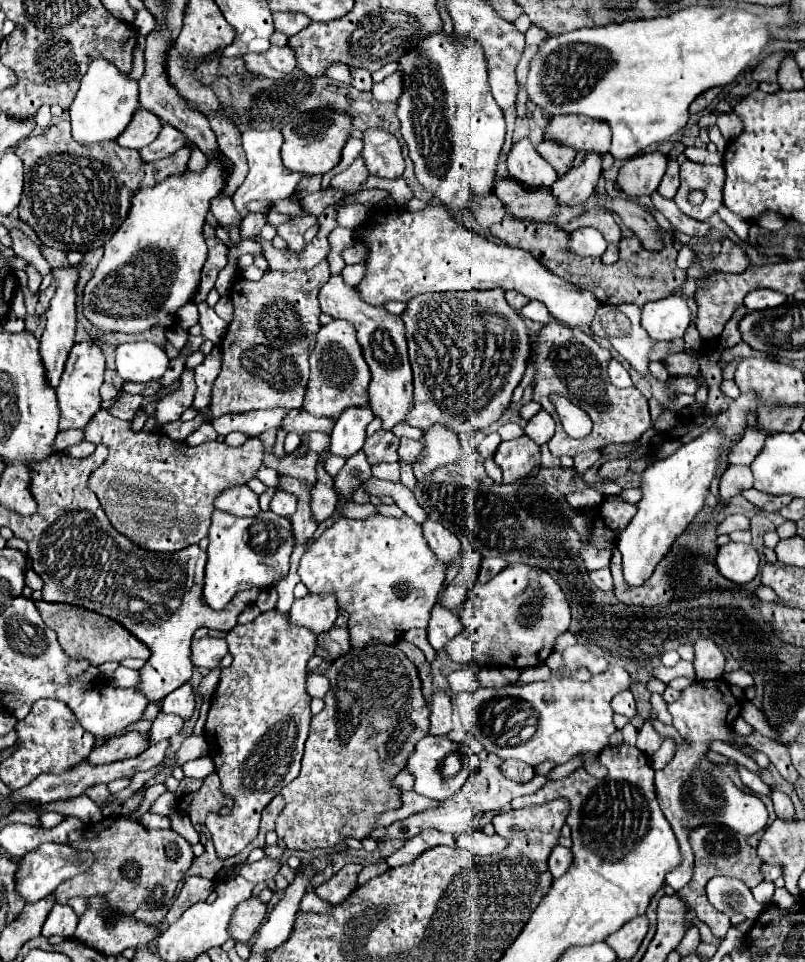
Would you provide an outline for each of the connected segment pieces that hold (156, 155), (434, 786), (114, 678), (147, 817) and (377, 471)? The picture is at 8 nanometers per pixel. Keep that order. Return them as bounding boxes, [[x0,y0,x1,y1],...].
[[139,123,189,161],[407,735,479,799],[109,665,141,687],[138,812,170,829],[372,462,400,482]]

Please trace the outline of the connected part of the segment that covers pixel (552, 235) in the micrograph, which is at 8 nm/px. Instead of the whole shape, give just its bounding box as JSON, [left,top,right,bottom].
[491,217,687,309]

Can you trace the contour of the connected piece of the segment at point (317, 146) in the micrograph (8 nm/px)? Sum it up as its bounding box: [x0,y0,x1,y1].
[281,109,353,175]

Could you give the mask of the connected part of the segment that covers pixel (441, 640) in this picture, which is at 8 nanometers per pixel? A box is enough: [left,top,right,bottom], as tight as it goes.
[429,605,461,651]

